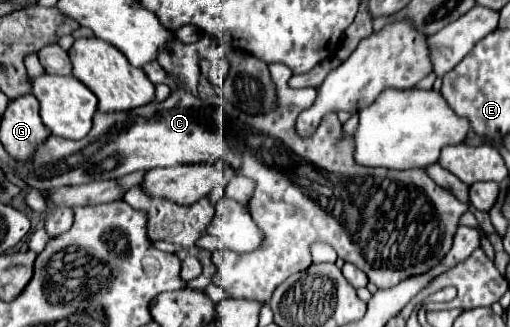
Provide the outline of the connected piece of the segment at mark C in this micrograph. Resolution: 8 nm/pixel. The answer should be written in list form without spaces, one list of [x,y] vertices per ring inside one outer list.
[[[205,35],[201,41],[193,45],[173,41],[173,49],[165,49],[165,53],[161,53],[157,61],[163,67],[163,71],[177,83],[165,101],[155,99],[143,107],[121,111],[121,113],[97,111],[93,117],[93,129],[89,131],[89,137],[83,137],[81,141],[49,137],[33,161],[17,163],[19,177],[27,185],[45,191],[45,189],[63,187],[63,185],[81,185],[89,181],[123,177],[123,175],[129,175],[135,171],[147,171],[153,167],[199,165],[199,163],[213,165],[215,161],[221,161],[221,163],[227,161],[233,167],[235,175],[251,177],[255,181],[255,191],[253,191],[253,197],[247,201],[247,209],[253,221],[261,225],[261,231],[265,233],[265,245],[261,245],[261,249],[253,253],[243,255],[233,253],[233,251],[212,252],[211,260],[217,265],[213,283],[223,287],[233,297],[241,297],[249,301],[253,299],[259,303],[269,303],[273,291],[287,277],[291,277],[293,273],[305,271],[311,265],[311,245],[317,241],[331,245],[343,261],[359,267],[369,277],[369,281],[375,283],[379,289],[389,289],[409,277],[423,275],[435,269],[453,247],[453,237],[459,227],[459,219],[461,219],[461,225],[469,225],[469,227],[479,225],[473,213],[467,211],[467,203],[461,203],[449,191],[439,187],[427,175],[427,167],[391,171],[383,167],[365,167],[365,165],[355,163],[351,141],[349,139],[339,141],[341,123],[337,121],[337,115],[333,113],[325,117],[325,121],[321,121],[321,129],[317,129],[317,133],[309,137],[309,141],[301,141],[301,137],[293,137],[293,117],[297,117],[297,113],[303,107],[309,107],[313,103],[315,89],[289,89],[287,73],[291,71],[281,63],[269,65],[271,79],[275,83],[277,105],[267,113],[249,115],[237,109],[231,101],[221,97],[217,91],[207,99],[197,97],[195,89],[199,87],[199,81],[201,81],[201,71],[197,63],[203,55],[209,55],[211,49],[213,49],[213,37],[209,35]]]

